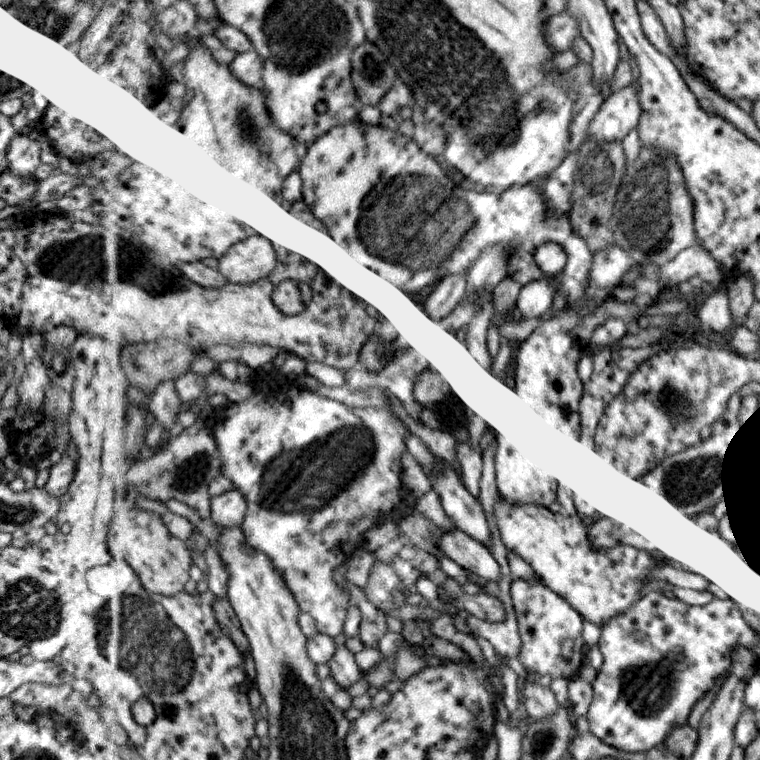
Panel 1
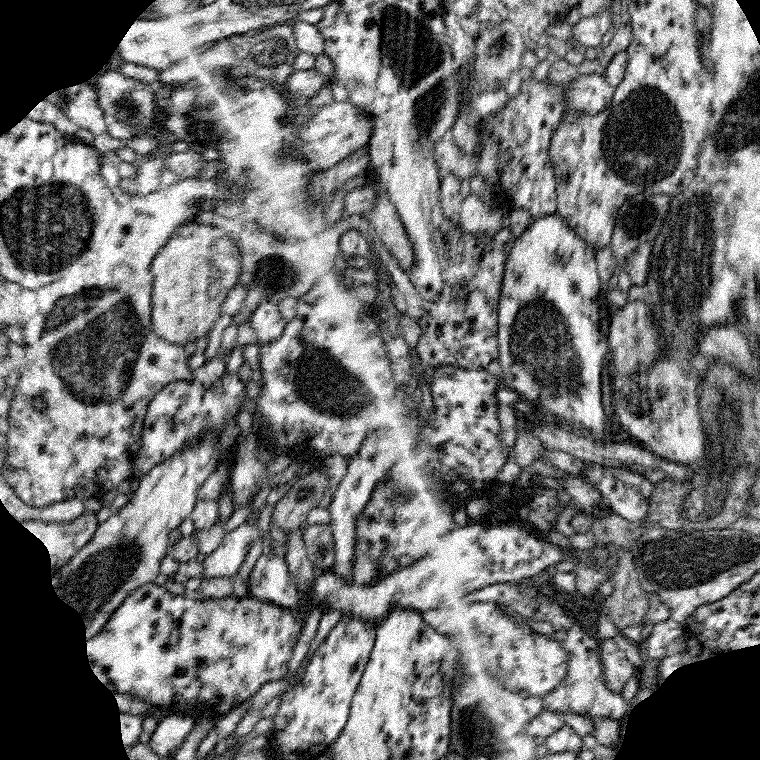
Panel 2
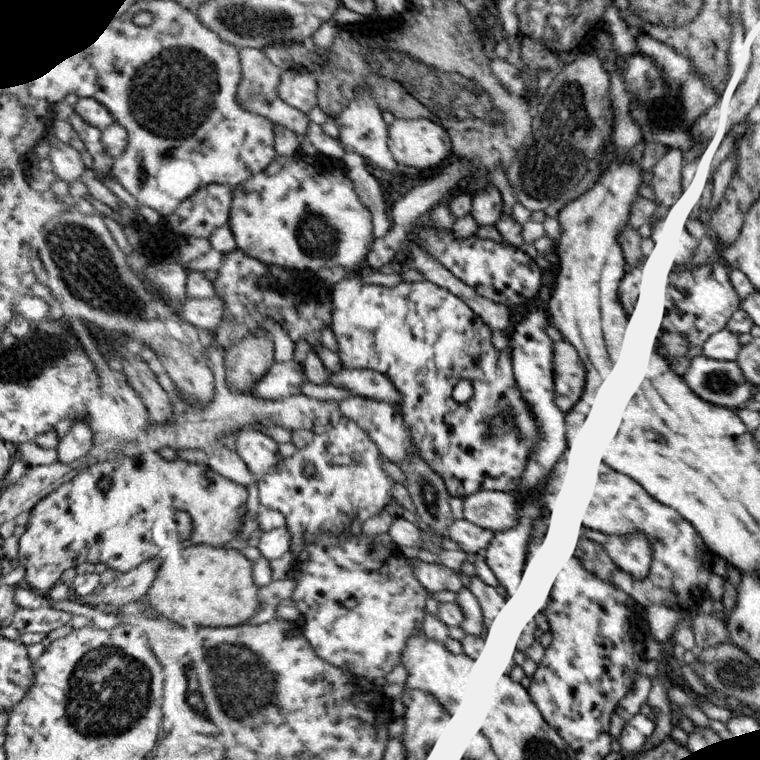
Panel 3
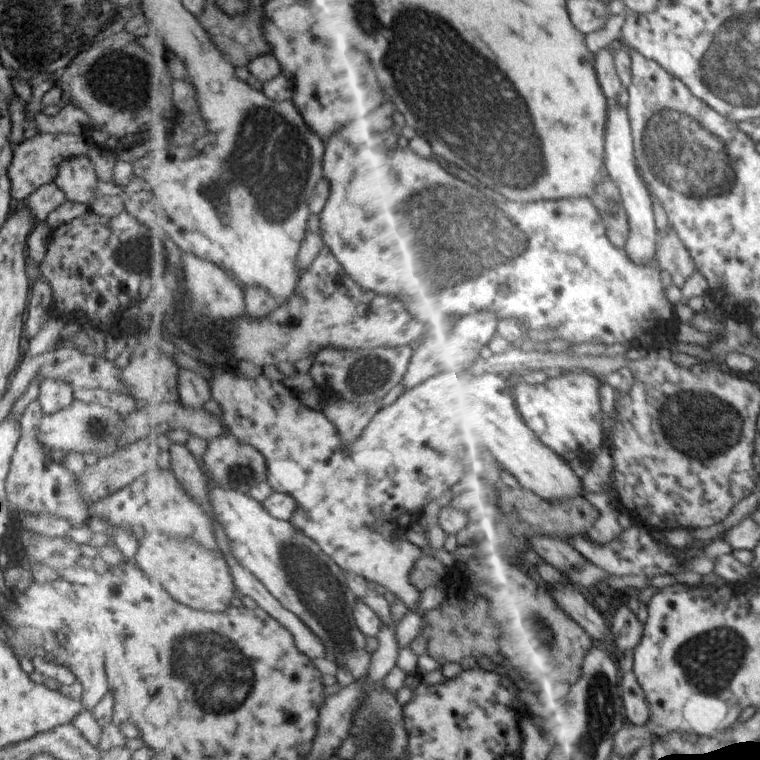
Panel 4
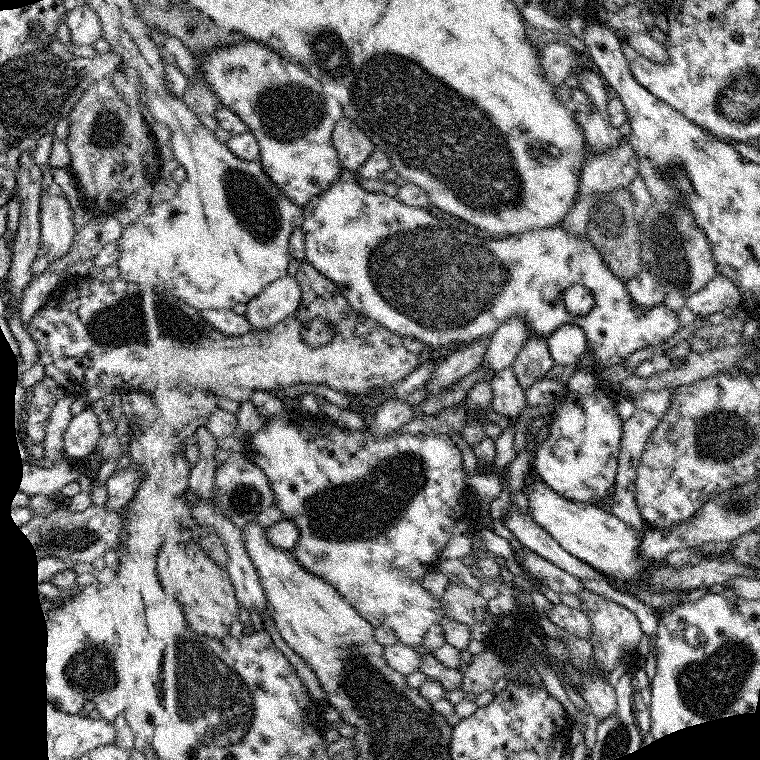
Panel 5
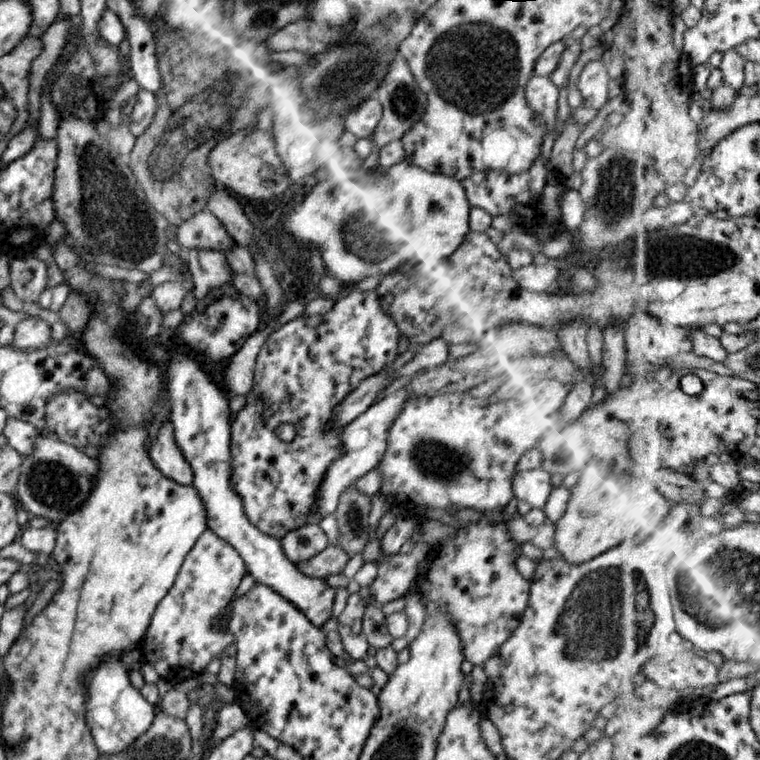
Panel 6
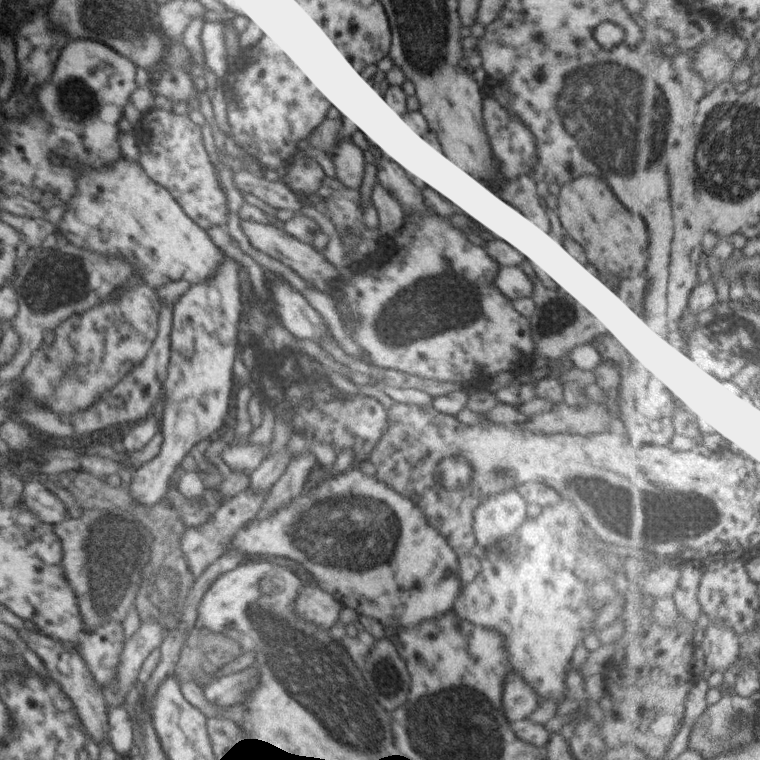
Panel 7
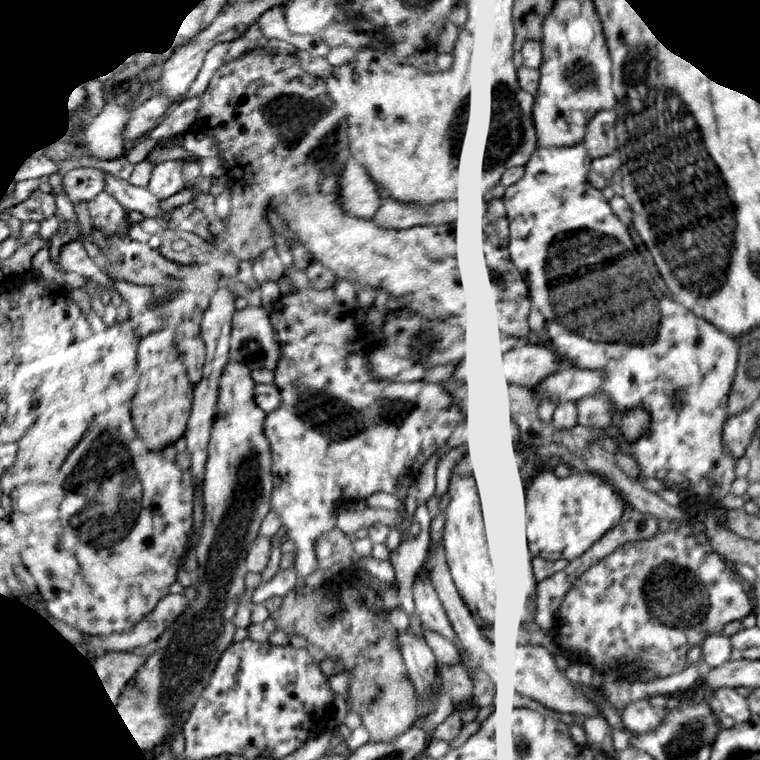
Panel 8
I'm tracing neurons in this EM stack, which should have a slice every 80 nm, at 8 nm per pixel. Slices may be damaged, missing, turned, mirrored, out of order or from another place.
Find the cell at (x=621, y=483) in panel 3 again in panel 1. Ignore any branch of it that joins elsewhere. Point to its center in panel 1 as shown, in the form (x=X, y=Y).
(x=553, y=629)

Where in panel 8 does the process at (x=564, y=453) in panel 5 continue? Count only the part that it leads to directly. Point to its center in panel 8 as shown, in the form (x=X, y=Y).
(x=567, y=519)

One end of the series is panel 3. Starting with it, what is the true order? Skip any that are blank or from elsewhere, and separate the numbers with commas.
3, 6, 2, 7, 1, 5, 8, 4

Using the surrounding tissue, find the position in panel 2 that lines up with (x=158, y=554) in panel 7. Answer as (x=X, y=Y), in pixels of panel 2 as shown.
(x=663, y=526)

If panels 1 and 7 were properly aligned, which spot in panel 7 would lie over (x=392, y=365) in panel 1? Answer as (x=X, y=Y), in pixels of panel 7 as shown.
(x=348, y=416)

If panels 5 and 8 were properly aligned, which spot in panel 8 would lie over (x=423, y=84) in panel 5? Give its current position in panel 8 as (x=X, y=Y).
(x=693, y=142)

